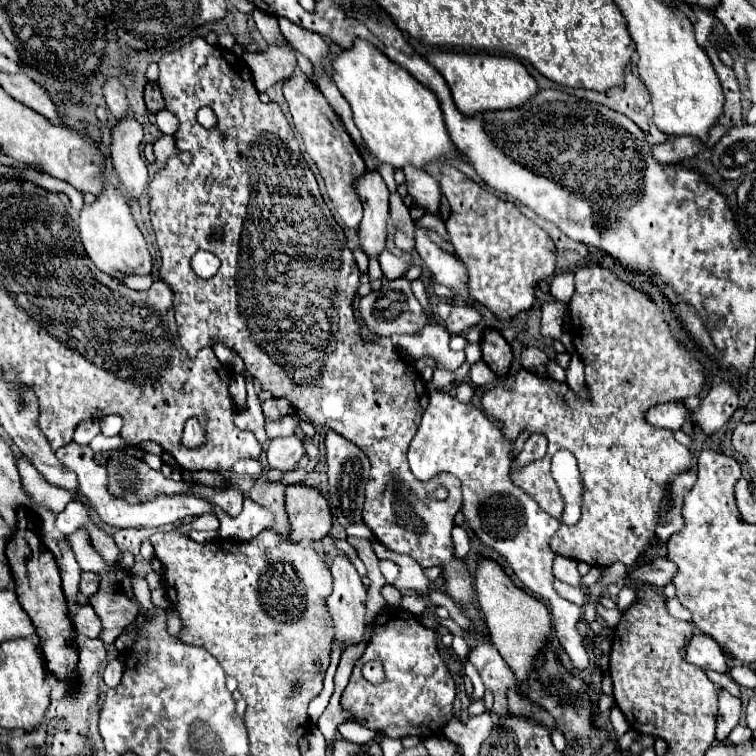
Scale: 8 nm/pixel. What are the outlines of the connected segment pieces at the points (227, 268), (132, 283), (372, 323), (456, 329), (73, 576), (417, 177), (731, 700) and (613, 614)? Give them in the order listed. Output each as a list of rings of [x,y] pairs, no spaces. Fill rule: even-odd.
[[[194,38],[158,62],[160,80],[166,110],[180,120],[176,132],[176,152],[190,152],[192,162],[184,164],[178,154],[167,161],[148,164],[150,196],[150,222],[160,248],[160,280],[168,282],[174,292],[174,316],[178,324],[178,340],[188,356],[216,338],[242,356],[246,370],[262,384],[262,390],[270,390],[276,398],[286,396],[302,420],[324,426],[346,440],[354,442],[368,456],[372,470],[366,484],[366,502],[362,518],[386,548],[404,552],[418,560],[422,568],[444,566],[444,580],[450,598],[464,610],[474,622],[476,644],[468,660],[476,666],[482,682],[494,694],[494,714],[506,716],[506,688],[516,688],[516,680],[508,664],[492,646],[484,632],[480,608],[466,564],[454,558],[452,528],[454,516],[462,506],[460,480],[452,474],[438,474],[428,482],[418,480],[408,466],[408,446],[420,426],[420,416],[428,406],[430,392],[424,386],[420,374],[412,364],[404,364],[404,358],[396,350],[390,338],[378,338],[372,344],[362,342],[360,326],[354,318],[354,296],[360,286],[360,274],[352,250],[346,248],[344,228],[336,224],[330,208],[320,196],[316,178],[300,154],[298,140],[280,110],[278,104],[262,104],[258,90],[254,88],[252,74],[242,58],[220,46],[210,46],[204,38]],[[208,106],[214,110],[218,124],[210,130],[196,122],[196,112]],[[212,228],[224,228],[224,240],[212,242]],[[198,250],[208,250],[220,258],[220,270],[204,280],[190,268],[190,258]],[[436,486],[448,488],[444,502],[434,500],[430,494]]]
[[[128,276],[124,280],[124,284],[132,290],[148,290],[152,286],[152,282],[154,282],[152,276]]]
[[[406,278],[388,280],[388,282],[382,284],[380,290],[370,292],[368,296],[364,296],[358,302],[358,316],[360,316],[362,326],[366,326],[368,332],[372,332],[376,336],[410,334],[410,332],[418,332],[422,326],[426,326],[424,310],[420,306],[420,302],[416,300],[416,296],[412,294],[410,280],[406,280]]]
[[[452,304],[452,312],[446,320],[446,332],[462,336],[480,320],[482,320],[482,314],[478,312],[478,308],[468,306],[468,304]]]
[[[64,534],[60,536],[58,546],[62,550],[62,556],[56,560],[56,564],[58,564],[60,576],[62,576],[62,588],[64,588],[64,594],[66,594],[66,600],[68,600],[70,614],[74,614],[74,610],[76,610],[76,596],[78,596],[78,584],[80,584],[82,570],[80,570],[76,558],[74,558],[74,552],[70,550],[70,544],[68,544],[68,540],[66,540]]]
[[[404,168],[408,194],[418,206],[424,206],[428,214],[438,214],[440,188],[438,182],[424,168]]]
[[[720,692],[718,696],[720,706],[718,706],[718,728],[716,728],[716,740],[724,742],[728,734],[732,732],[734,726],[738,726],[740,714],[742,714],[742,704],[736,696],[728,692]]]
[[[598,604],[596,608],[598,608],[598,616],[604,618],[604,622],[606,622],[608,628],[614,628],[620,622],[620,616],[622,616],[620,610],[606,610],[602,604]]]

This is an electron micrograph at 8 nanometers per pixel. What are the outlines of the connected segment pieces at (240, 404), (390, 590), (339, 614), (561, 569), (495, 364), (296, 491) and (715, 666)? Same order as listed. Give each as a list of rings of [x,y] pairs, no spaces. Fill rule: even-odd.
[[[236,374],[230,382],[230,394],[236,402],[237,408],[244,408],[246,406],[246,384],[244,384],[244,378],[240,374]]]
[[[386,584],[381,589],[381,594],[389,605],[399,606],[401,602],[402,595],[398,589],[394,586],[389,586]]]
[[[338,554],[332,560],[330,572],[332,572],[334,590],[328,596],[328,612],[334,622],[334,640],[342,646],[342,650],[346,650],[348,646],[356,646],[366,640],[366,636],[364,636],[364,630],[366,630],[366,588],[362,584],[360,574],[356,572],[352,562],[344,554]]]
[[[556,556],[554,558],[554,576],[560,580],[560,582],[566,582],[566,584],[574,584],[574,586],[580,586],[580,588],[584,588],[582,584],[580,584],[580,574],[578,574],[578,570],[576,570],[576,562],[574,560],[568,560],[568,558],[562,558],[562,556]]]
[[[486,330],[480,346],[482,346],[482,360],[490,366],[490,370],[496,376],[504,378],[514,360],[510,344],[502,338],[502,334],[498,330]]]
[[[288,484],[286,514],[292,542],[322,540],[330,532],[332,526],[330,508],[316,488],[308,488],[302,484]]]
[[[694,634],[684,650],[686,650],[684,660],[702,668],[702,670],[716,670],[716,672],[726,672],[728,670],[726,654],[706,634]]]

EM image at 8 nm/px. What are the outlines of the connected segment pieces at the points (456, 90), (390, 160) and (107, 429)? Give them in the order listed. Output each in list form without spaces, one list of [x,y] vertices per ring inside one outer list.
[[[430,52],[428,62],[444,76],[450,86],[452,98],[458,110],[466,116],[474,116],[482,110],[504,110],[524,104],[538,92],[536,80],[528,70],[508,56],[482,54],[482,52]]]
[[[354,40],[352,48],[342,50],[330,64],[332,80],[348,100],[354,124],[362,132],[366,148],[374,158],[394,168],[402,168],[406,164],[424,166],[446,154],[458,154],[446,132],[436,96],[400,68],[400,64],[384,56],[374,44],[368,40]]]
[[[106,416],[102,422],[100,422],[100,426],[102,426],[102,434],[104,436],[118,436],[120,434],[120,430],[122,430],[122,418],[120,416]]]

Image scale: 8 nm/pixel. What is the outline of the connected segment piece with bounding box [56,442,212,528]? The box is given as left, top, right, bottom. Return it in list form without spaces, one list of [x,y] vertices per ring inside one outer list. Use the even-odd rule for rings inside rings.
[[[76,442],[56,450],[56,456],[58,460],[74,470],[78,474],[78,482],[80,482],[80,494],[86,496],[96,514],[110,526],[114,528],[136,528],[136,526],[172,526],[176,520],[184,520],[186,516],[202,516],[206,512],[212,512],[210,504],[206,500],[198,500],[196,496],[192,494],[160,494],[160,496],[154,496],[152,500],[146,500],[142,504],[128,504],[126,500],[122,500],[120,496],[114,496],[110,490],[108,490],[108,470],[106,466],[100,466],[94,462],[92,458],[92,448],[90,446],[80,446]]]

